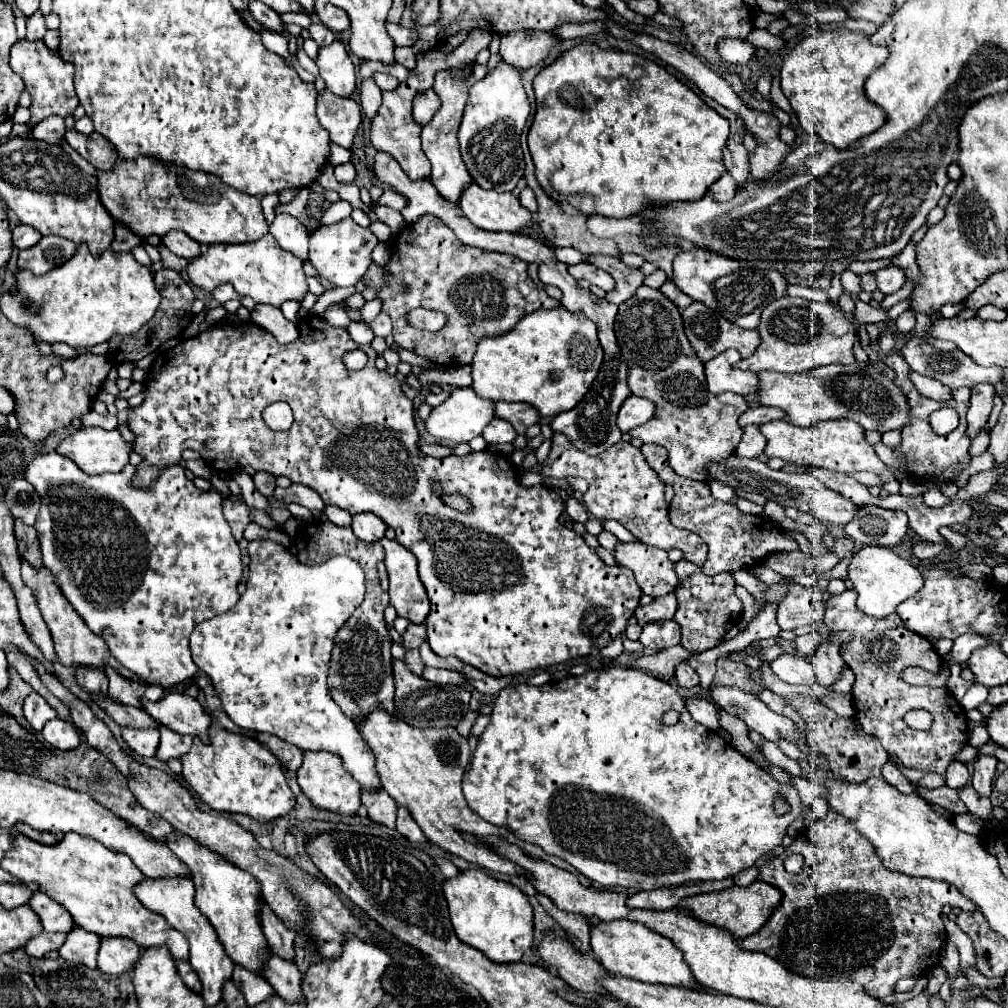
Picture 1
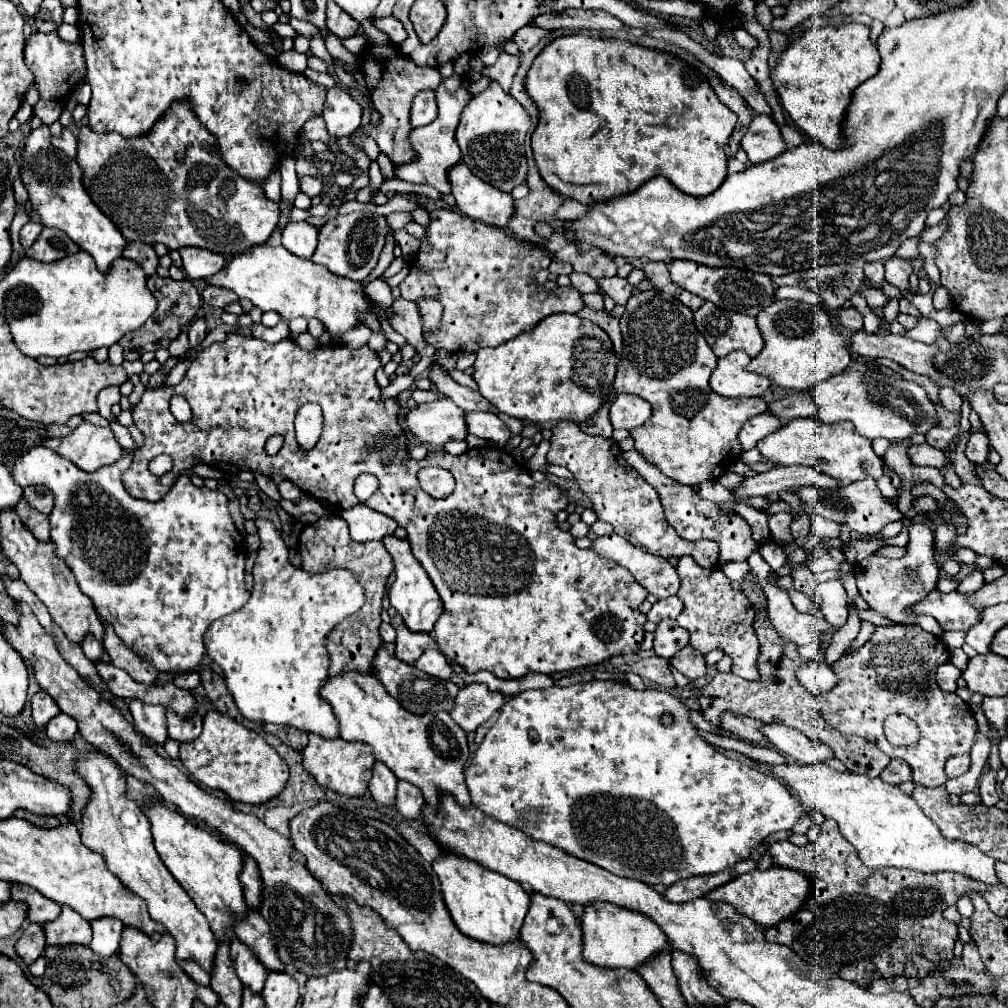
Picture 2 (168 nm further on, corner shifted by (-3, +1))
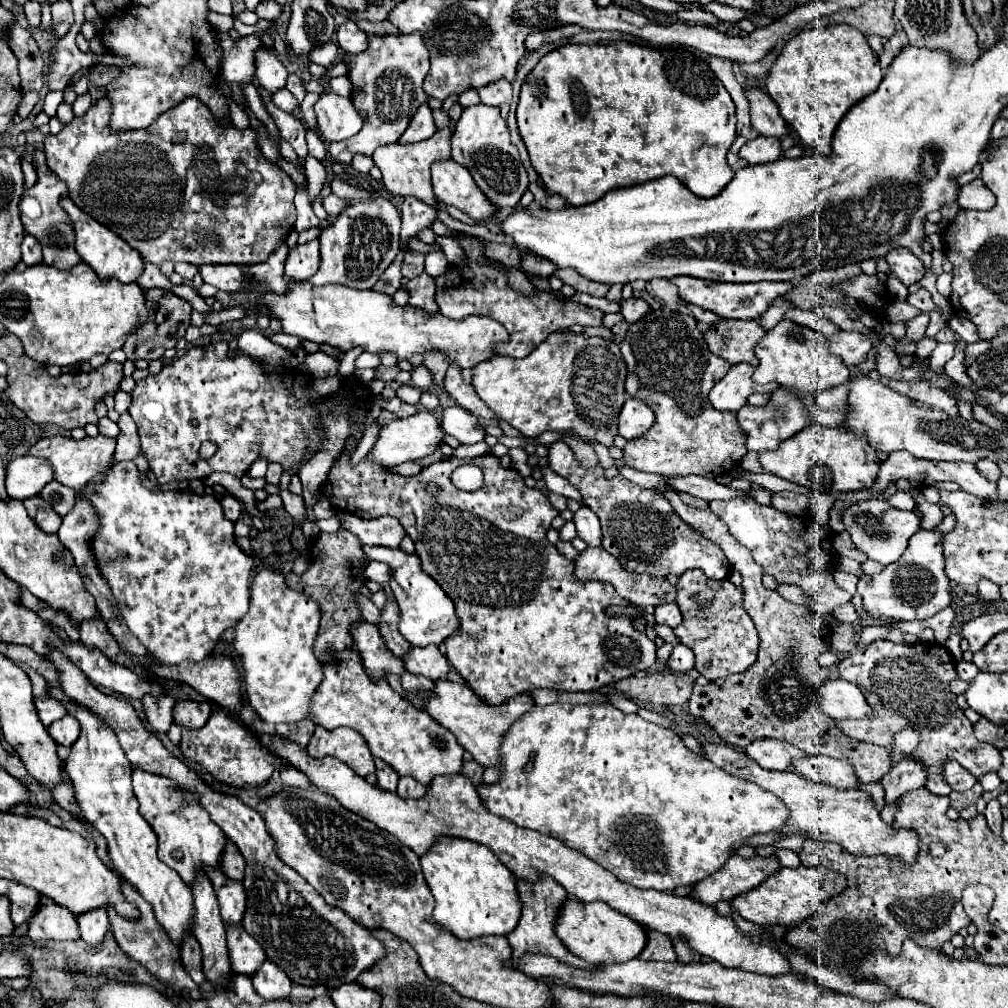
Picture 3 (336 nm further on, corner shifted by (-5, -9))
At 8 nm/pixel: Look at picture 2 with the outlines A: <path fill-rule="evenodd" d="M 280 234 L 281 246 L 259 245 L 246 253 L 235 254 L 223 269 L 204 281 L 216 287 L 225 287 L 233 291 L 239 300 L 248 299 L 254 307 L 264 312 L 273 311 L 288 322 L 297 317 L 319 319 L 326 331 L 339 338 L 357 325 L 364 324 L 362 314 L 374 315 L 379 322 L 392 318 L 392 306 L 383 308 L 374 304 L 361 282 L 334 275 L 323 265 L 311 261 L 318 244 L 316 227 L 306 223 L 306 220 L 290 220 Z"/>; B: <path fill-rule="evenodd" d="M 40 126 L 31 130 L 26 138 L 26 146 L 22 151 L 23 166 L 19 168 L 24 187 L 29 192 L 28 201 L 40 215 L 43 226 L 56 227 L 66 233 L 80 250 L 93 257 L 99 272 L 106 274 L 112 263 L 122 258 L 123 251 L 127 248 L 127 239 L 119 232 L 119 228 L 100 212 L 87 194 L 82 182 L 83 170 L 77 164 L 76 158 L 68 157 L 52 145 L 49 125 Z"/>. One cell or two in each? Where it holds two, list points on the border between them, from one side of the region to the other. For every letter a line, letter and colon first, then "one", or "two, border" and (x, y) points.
A: two, border (281, 246), (284, 246), (293, 254), (310, 259)
B: one

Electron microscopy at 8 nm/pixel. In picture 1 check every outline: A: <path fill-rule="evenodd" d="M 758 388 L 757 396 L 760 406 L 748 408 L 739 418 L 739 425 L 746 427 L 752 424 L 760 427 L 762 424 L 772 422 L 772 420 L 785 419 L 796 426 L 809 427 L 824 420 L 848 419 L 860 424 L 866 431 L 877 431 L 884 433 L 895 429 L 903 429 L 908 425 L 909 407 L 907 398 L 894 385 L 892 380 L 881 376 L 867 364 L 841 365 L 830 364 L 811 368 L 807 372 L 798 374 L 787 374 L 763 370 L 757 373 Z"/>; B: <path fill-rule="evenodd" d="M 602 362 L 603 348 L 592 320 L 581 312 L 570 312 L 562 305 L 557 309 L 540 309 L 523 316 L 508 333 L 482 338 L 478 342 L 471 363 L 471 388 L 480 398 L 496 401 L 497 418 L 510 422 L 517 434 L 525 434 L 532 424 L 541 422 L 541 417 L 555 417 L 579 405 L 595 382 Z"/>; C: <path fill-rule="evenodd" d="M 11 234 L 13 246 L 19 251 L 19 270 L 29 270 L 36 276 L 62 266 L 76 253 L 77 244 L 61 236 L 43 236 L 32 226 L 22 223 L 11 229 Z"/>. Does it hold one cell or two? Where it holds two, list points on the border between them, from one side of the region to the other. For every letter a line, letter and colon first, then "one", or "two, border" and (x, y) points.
A: two, border (760, 406), (778, 407), (784, 413), (785, 418)
B: two, border (496, 401), (524, 401), (530, 404), (541, 416)
C: two, border (43, 237), (30, 247), (18, 250)

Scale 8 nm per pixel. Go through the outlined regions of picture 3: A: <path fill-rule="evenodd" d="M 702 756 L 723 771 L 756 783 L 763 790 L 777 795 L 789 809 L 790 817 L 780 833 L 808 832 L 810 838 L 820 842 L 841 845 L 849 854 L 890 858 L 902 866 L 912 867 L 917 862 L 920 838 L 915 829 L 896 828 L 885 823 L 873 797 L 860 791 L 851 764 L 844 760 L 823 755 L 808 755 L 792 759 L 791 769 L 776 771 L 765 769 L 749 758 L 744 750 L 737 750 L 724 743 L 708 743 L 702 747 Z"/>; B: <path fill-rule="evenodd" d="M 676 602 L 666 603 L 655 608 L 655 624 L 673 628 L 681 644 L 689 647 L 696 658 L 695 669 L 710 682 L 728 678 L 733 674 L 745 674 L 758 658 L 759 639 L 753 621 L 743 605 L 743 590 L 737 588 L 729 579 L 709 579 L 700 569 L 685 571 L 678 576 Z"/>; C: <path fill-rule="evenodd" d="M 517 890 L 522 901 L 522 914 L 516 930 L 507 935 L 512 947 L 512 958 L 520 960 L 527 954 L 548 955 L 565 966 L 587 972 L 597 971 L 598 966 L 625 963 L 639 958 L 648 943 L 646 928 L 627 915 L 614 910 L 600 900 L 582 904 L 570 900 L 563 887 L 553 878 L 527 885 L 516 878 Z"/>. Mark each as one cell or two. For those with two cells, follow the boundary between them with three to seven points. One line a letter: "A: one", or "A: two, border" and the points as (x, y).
A: two, border (791, 769), (807, 778), (832, 784), (838, 788), (857, 788)
B: two, border (676, 601), (681, 613), (681, 621), (673, 628)
C: two, border (569, 899), (559, 912), (555, 924), (555, 934), (578, 958), (597, 966)

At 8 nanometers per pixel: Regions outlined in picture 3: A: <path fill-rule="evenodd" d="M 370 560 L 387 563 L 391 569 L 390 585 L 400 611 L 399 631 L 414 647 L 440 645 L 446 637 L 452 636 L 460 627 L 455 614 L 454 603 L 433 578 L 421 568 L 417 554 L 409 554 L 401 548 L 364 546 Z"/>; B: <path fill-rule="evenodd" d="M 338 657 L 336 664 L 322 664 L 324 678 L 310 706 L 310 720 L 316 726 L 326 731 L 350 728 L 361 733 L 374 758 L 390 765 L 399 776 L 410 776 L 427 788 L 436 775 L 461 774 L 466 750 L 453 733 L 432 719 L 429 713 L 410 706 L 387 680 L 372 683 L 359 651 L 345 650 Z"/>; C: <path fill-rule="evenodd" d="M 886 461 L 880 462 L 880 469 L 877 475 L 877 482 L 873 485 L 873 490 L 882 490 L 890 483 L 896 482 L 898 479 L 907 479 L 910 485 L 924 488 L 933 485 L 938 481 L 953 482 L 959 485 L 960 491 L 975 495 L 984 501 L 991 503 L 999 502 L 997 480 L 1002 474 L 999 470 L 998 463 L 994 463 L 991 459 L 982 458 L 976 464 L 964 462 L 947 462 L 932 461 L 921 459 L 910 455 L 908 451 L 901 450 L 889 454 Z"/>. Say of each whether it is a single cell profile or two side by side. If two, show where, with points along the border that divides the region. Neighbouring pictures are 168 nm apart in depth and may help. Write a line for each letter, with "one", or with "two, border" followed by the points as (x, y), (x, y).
A: one
B: one
C: two, border (975, 464), (974, 466), (983, 475), (995, 482)

